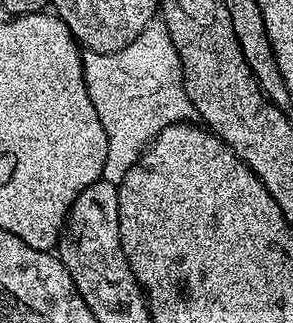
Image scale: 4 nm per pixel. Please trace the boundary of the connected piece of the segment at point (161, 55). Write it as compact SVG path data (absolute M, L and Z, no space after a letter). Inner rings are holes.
M160 21L150 22L127 48L114 54L85 50L81 55L87 96L99 112L103 132L107 132L107 164L102 179L120 184L123 176L141 159L145 147L177 122L192 123L195 111L183 84L179 52Z

